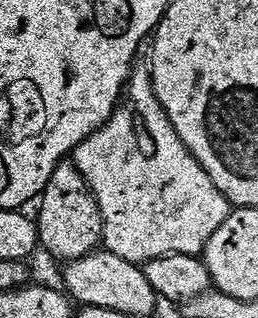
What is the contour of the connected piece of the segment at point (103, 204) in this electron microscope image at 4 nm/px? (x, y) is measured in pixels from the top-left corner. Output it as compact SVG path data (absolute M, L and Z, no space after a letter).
M151 39L144 40L142 46L138 46L136 63L132 65L127 87L114 115L94 135L78 145L70 160L82 178L86 178L100 207L104 223L103 247L131 264L143 266L154 258L174 254L200 256L206 242L214 238L218 226L222 226L234 210L222 190L214 186L210 174L206 174L194 154L190 154L182 138L178 138L178 130L174 130L166 110L162 110L158 94L154 94Z

